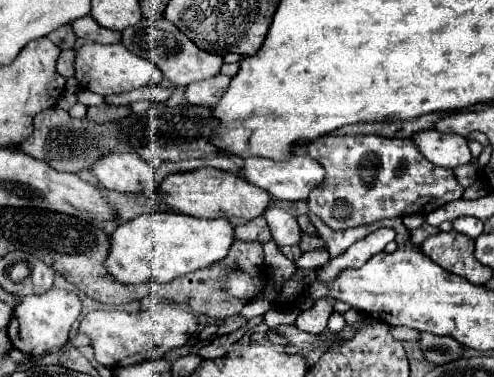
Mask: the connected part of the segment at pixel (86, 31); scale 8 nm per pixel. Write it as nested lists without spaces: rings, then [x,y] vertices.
[[[83,16],[83,18],[75,20],[71,26],[73,26],[73,32],[79,38],[85,38],[87,42],[99,42],[99,44],[117,44],[117,42],[121,42],[121,32],[99,26],[91,16]]]

